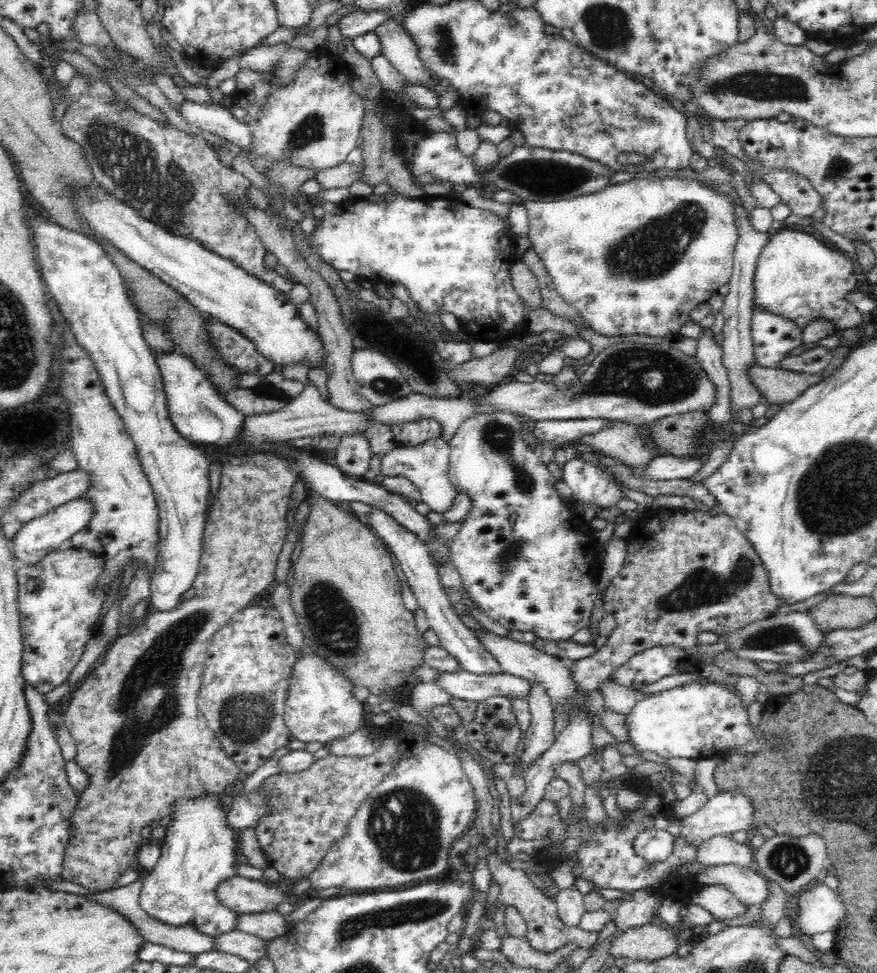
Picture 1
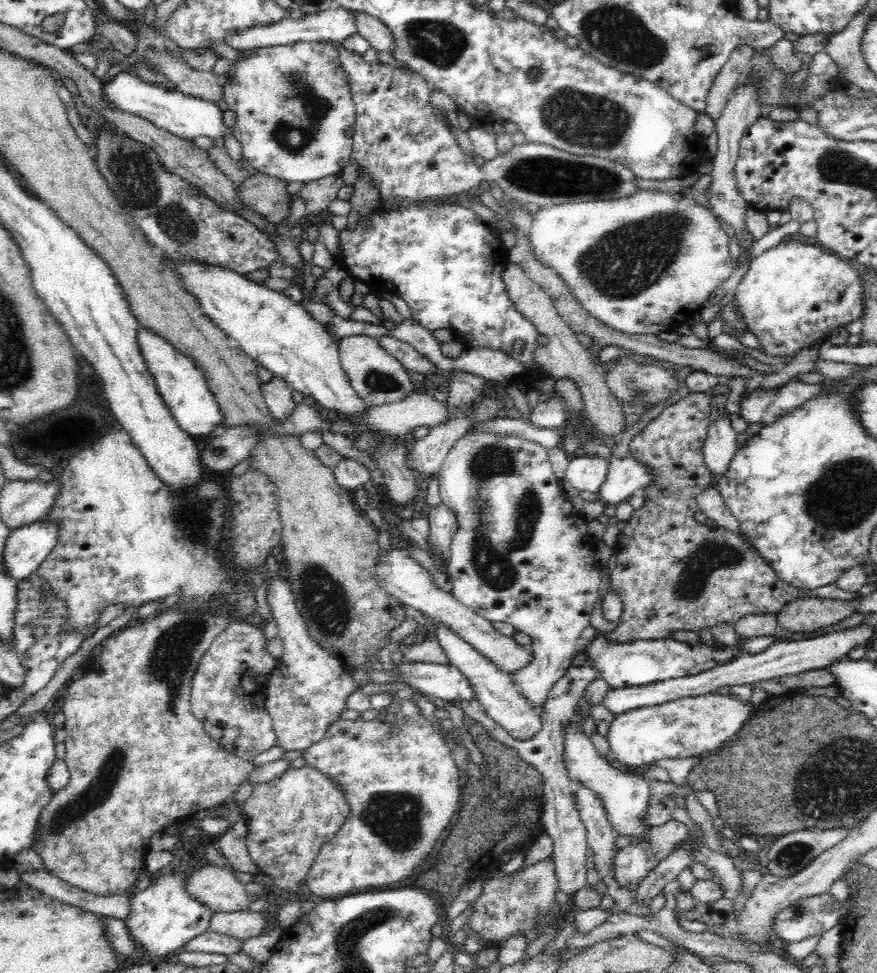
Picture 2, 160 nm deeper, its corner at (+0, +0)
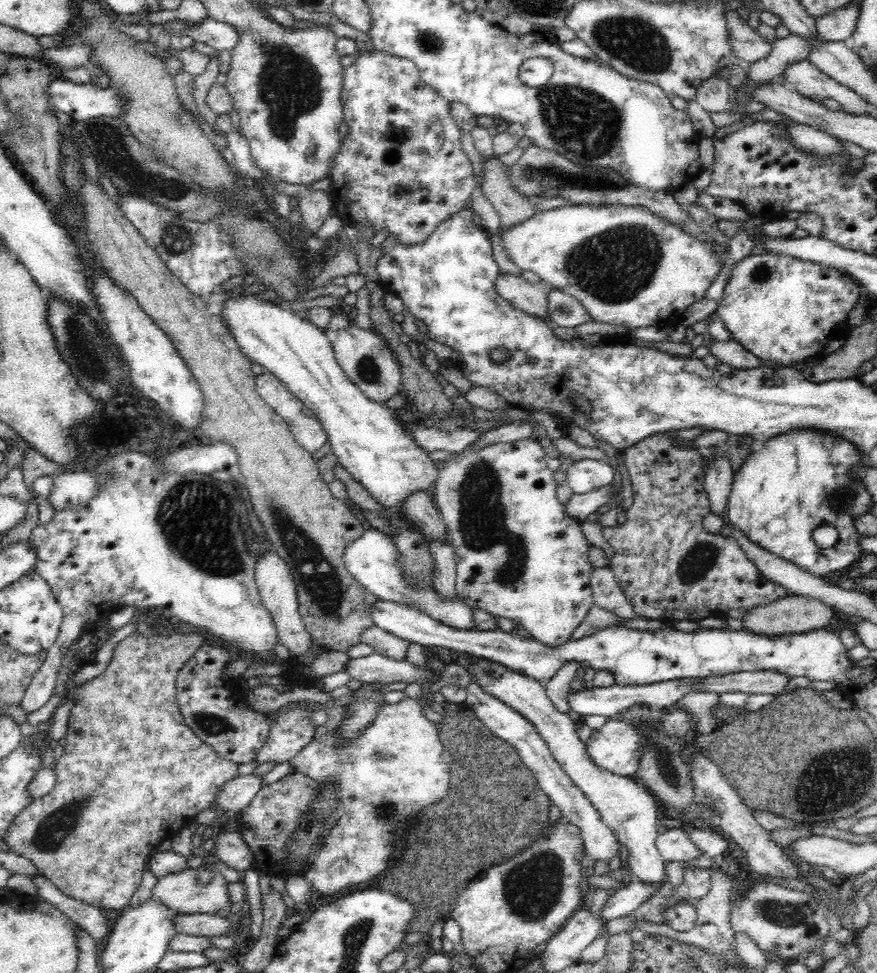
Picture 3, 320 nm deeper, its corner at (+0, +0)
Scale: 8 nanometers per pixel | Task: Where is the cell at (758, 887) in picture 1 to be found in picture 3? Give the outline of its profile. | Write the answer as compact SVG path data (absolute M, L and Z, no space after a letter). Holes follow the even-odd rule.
M682 828L667 829L663 834L658 834L654 844L665 862L676 860L681 863L687 863L694 856L698 856L698 849L688 839L686 830Z

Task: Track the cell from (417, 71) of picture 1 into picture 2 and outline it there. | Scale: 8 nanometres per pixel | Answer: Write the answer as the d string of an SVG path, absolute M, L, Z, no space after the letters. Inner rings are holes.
M347 10L354 17L354 25L356 25L356 33L364 37L369 46L378 50L388 52L393 48L392 34L388 31L388 27L381 20L374 16L370 16L366 12L359 10Z

